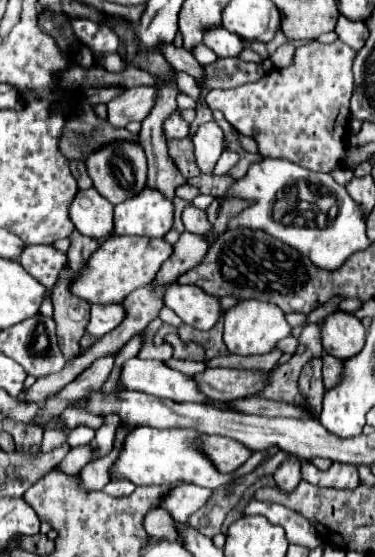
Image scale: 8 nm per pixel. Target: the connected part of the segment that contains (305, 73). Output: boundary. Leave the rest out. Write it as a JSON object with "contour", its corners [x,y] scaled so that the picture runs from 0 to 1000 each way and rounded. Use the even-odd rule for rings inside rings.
{"contour":[[[845,72],[819,75],[787,90],[781,111],[760,122],[712,129],[696,144],[648,151],[616,162],[557,162],[547,183],[557,194],[589,197],[600,215],[648,244],[669,244],[685,255],[701,284],[760,284],[835,309],[883,309],[899,302],[947,305],[925,287],[925,223],[931,223],[931,180],[941,169],[941,129],[936,115],[947,90],[893,72],[888,79],[856,79]]]}

